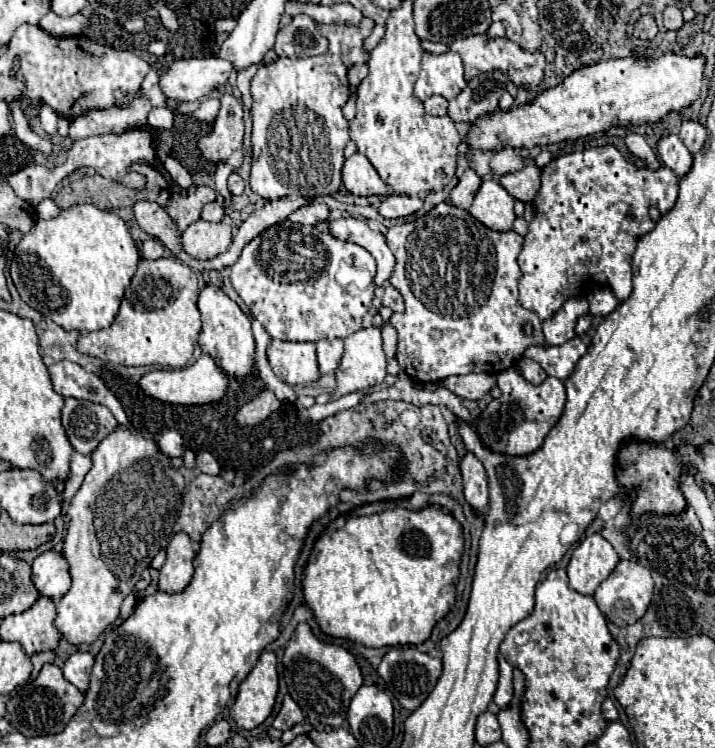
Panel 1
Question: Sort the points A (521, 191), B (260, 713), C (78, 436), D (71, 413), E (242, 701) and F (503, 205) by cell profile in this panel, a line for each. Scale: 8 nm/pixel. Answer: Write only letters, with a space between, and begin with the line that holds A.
A
B E
C D
F

